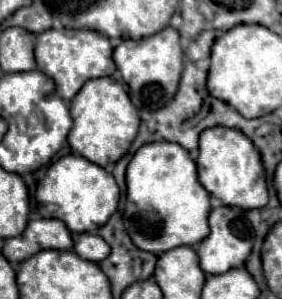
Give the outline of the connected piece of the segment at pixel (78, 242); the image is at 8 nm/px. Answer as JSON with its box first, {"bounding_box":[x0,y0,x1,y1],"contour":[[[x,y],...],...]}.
{"bounding_box":[74,234,110,262],"contour":[[[76,234],[74,252],[90,262],[100,262],[110,254],[110,246],[98,234]]]}

